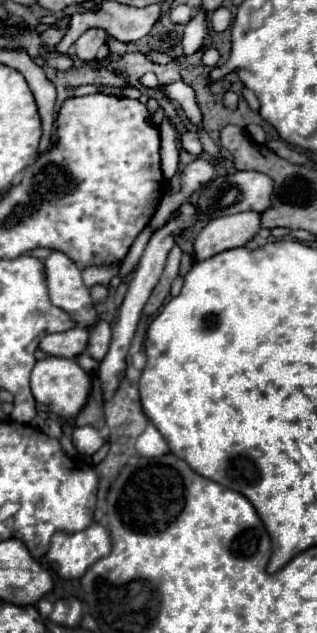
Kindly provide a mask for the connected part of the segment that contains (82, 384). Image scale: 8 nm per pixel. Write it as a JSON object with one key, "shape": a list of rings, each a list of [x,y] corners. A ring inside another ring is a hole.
{"shape":[[[45,358],[39,360],[31,372],[31,390],[39,404],[49,406],[51,412],[55,412],[61,418],[75,418],[87,404],[91,394],[91,374],[87,374],[75,360],[67,358]]]}

